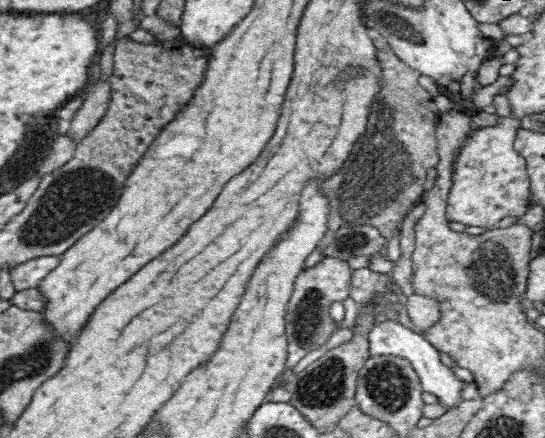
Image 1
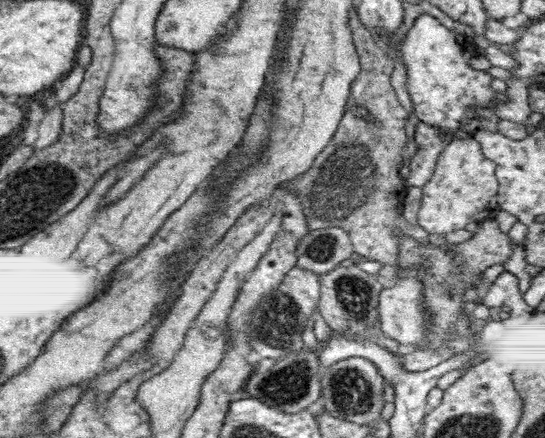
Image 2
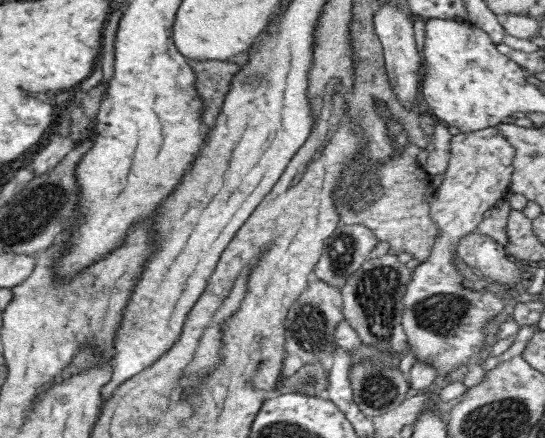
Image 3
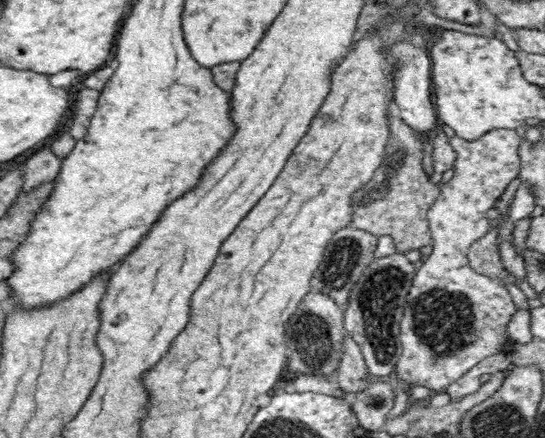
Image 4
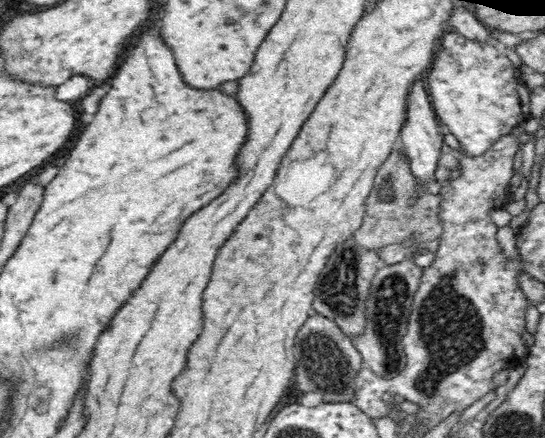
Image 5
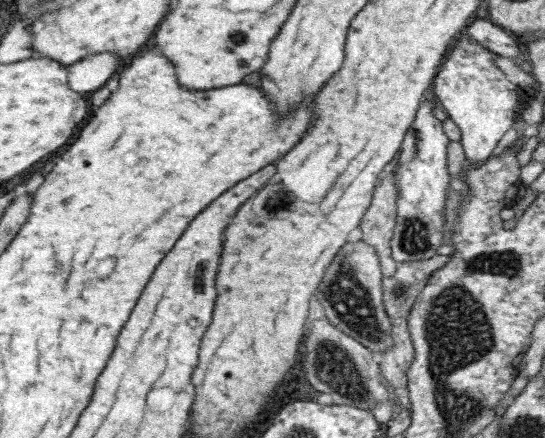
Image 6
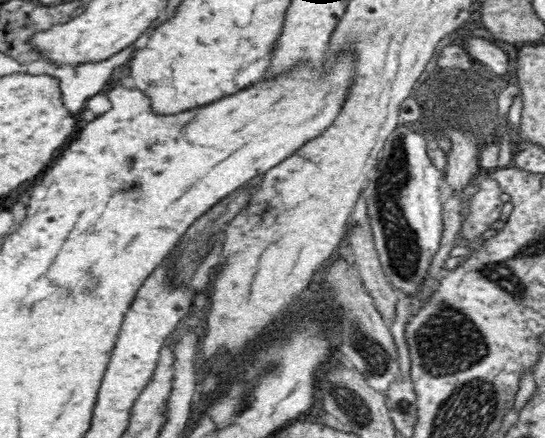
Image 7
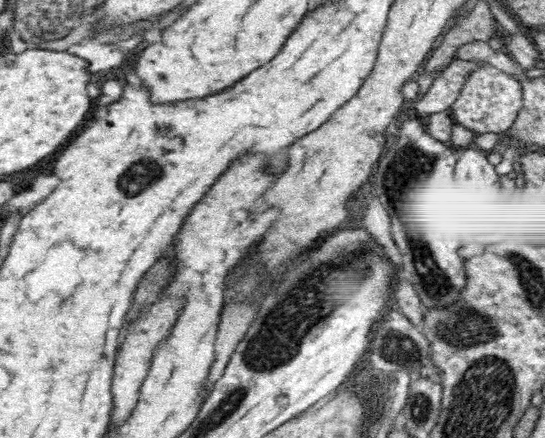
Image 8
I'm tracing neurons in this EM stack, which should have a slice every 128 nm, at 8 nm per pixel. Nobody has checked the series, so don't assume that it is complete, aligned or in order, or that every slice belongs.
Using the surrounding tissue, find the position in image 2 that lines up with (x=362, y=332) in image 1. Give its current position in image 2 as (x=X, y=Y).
(x=323, y=330)

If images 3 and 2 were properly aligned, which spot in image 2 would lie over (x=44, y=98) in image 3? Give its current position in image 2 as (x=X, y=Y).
(x=34, y=94)

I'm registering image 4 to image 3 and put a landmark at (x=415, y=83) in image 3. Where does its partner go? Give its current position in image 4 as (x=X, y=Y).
(x=418, y=84)

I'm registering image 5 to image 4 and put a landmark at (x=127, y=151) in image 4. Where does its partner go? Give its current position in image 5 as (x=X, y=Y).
(x=123, y=167)

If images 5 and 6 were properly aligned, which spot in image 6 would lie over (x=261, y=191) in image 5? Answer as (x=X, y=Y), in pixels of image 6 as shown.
(x=265, y=184)

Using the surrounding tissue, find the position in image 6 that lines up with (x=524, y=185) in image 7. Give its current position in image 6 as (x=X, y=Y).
(x=538, y=180)

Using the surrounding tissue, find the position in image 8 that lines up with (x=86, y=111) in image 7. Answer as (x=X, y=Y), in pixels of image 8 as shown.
(x=99, y=91)

